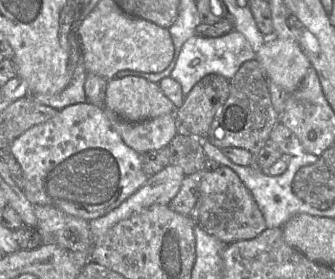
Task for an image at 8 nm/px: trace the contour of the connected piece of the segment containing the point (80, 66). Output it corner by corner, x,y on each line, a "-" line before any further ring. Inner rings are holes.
83,56
79,59
73,77
69,85
59,94
53,96
30,95
33,100
41,105
46,105
56,110
62,110
66,107
83,104
87,102
84,90
84,84
87,71
84,66

